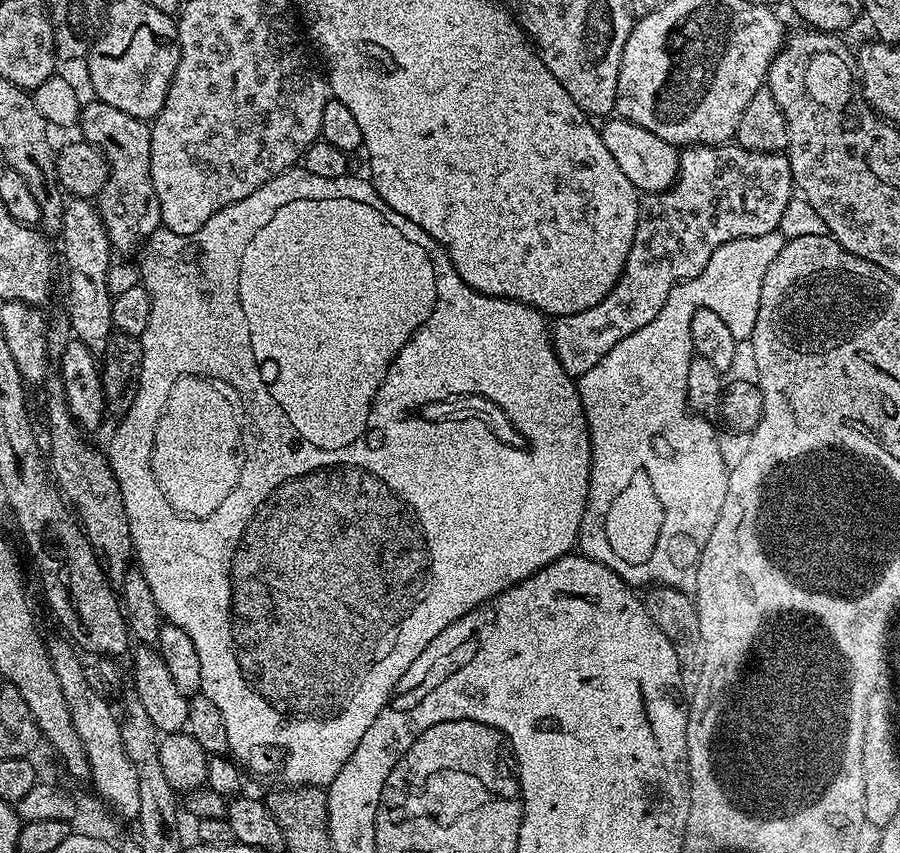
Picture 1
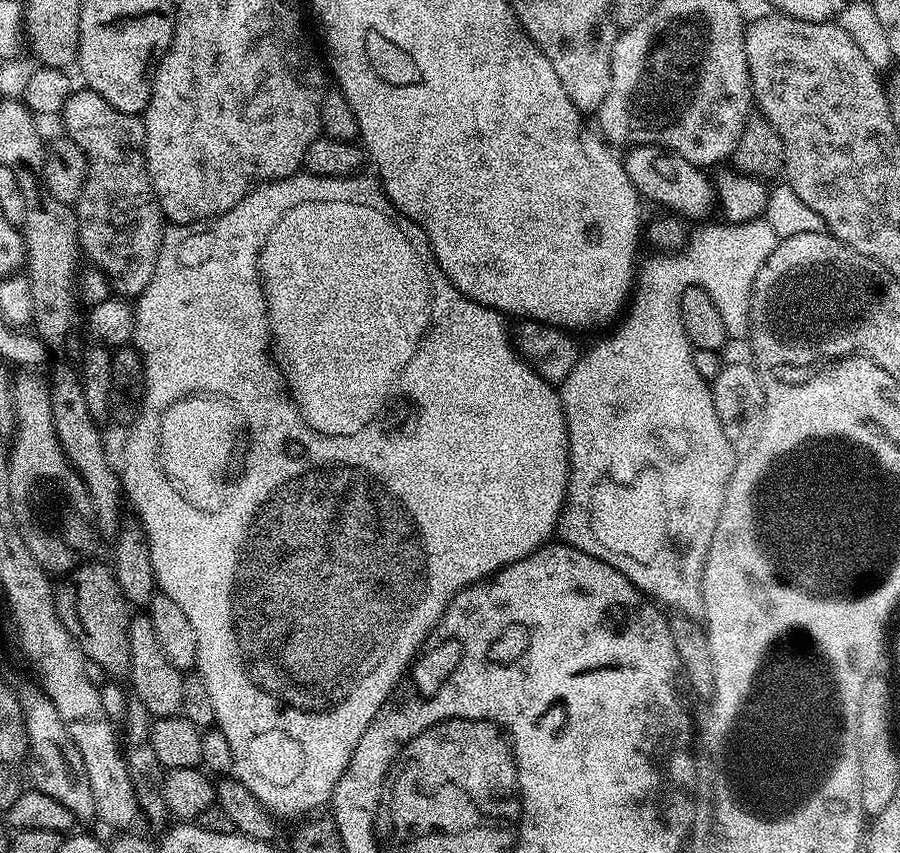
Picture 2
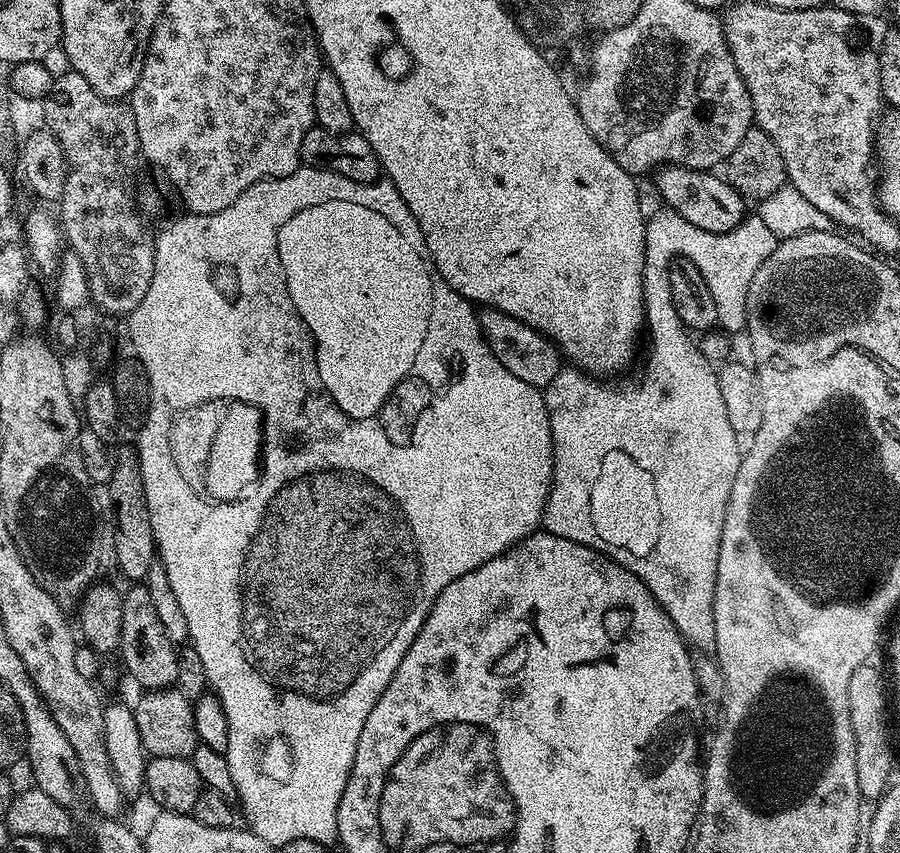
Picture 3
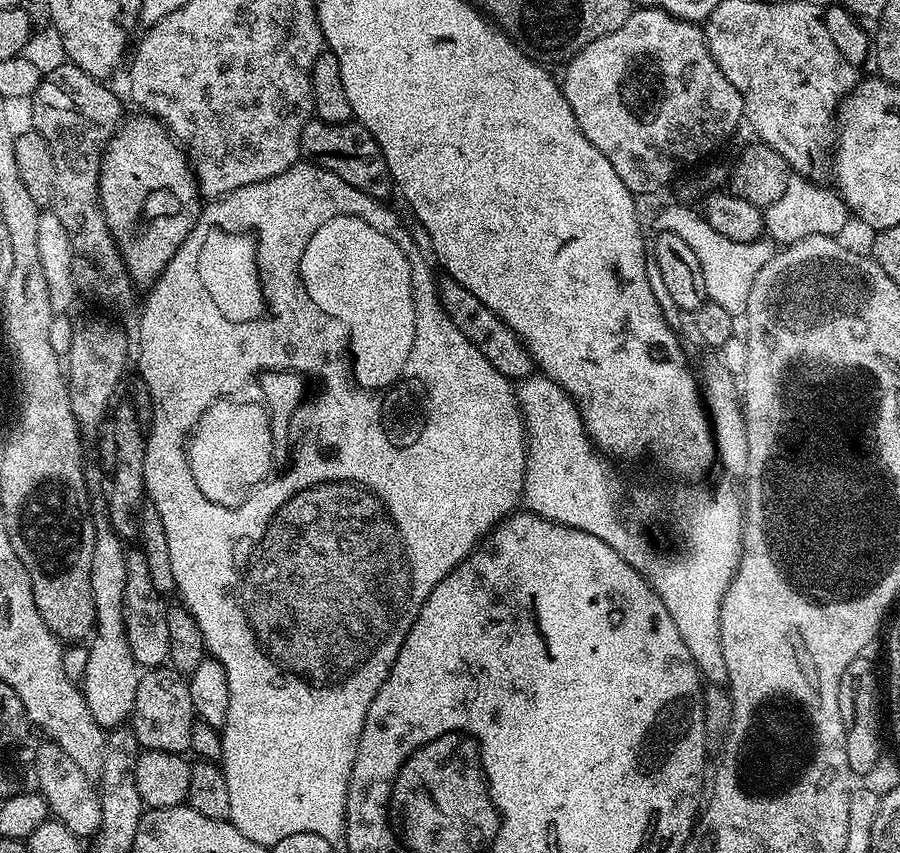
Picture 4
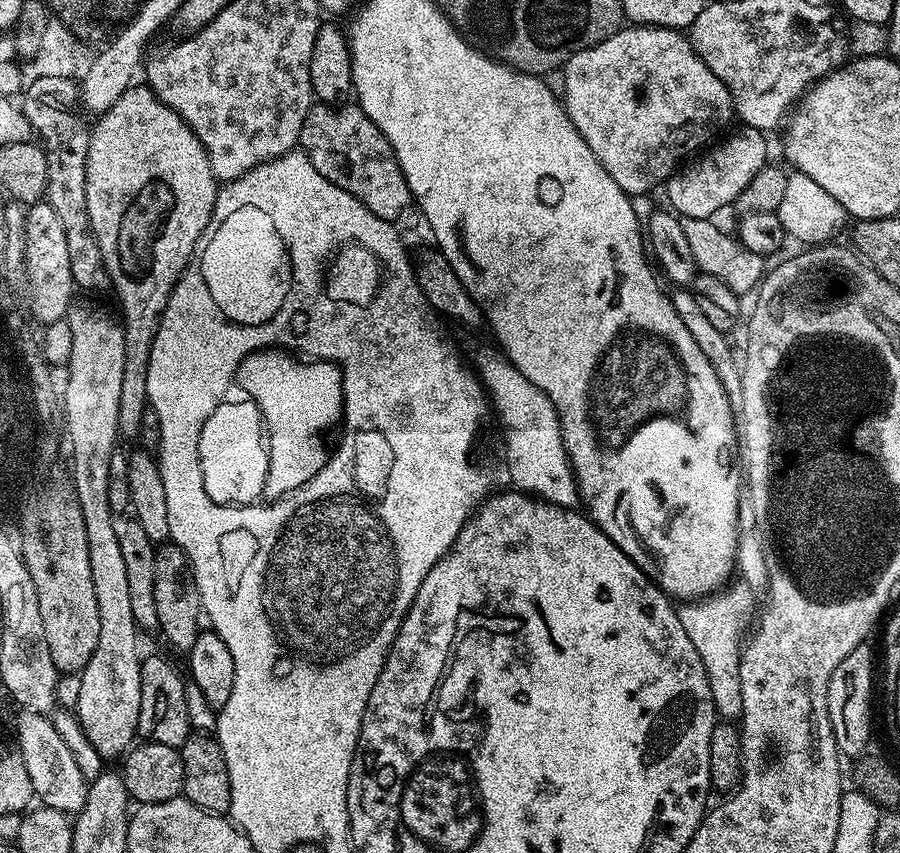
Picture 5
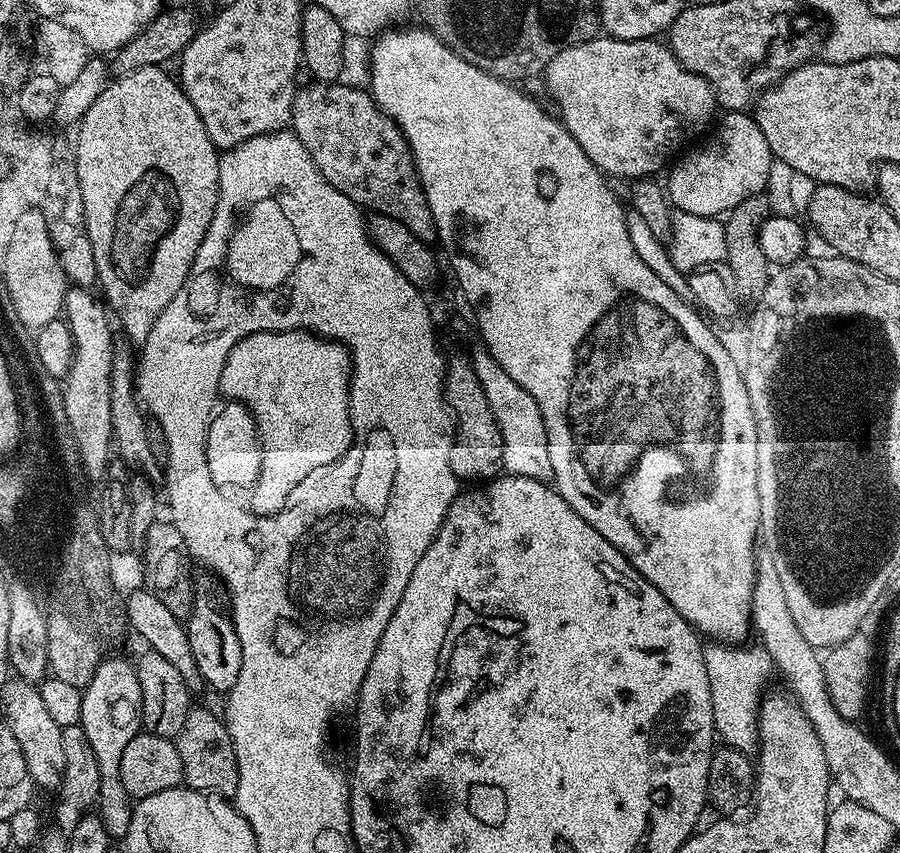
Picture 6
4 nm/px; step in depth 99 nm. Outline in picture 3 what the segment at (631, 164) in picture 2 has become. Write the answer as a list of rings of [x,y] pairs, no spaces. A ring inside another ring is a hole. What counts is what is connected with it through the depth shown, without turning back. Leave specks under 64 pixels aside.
[[[677,164],[661,167],[655,173],[656,192],[667,207],[674,209],[686,222],[698,226],[698,230],[710,230],[710,234],[730,232],[743,224],[746,217],[746,201],[723,175],[715,176],[712,170],[683,168]]]

